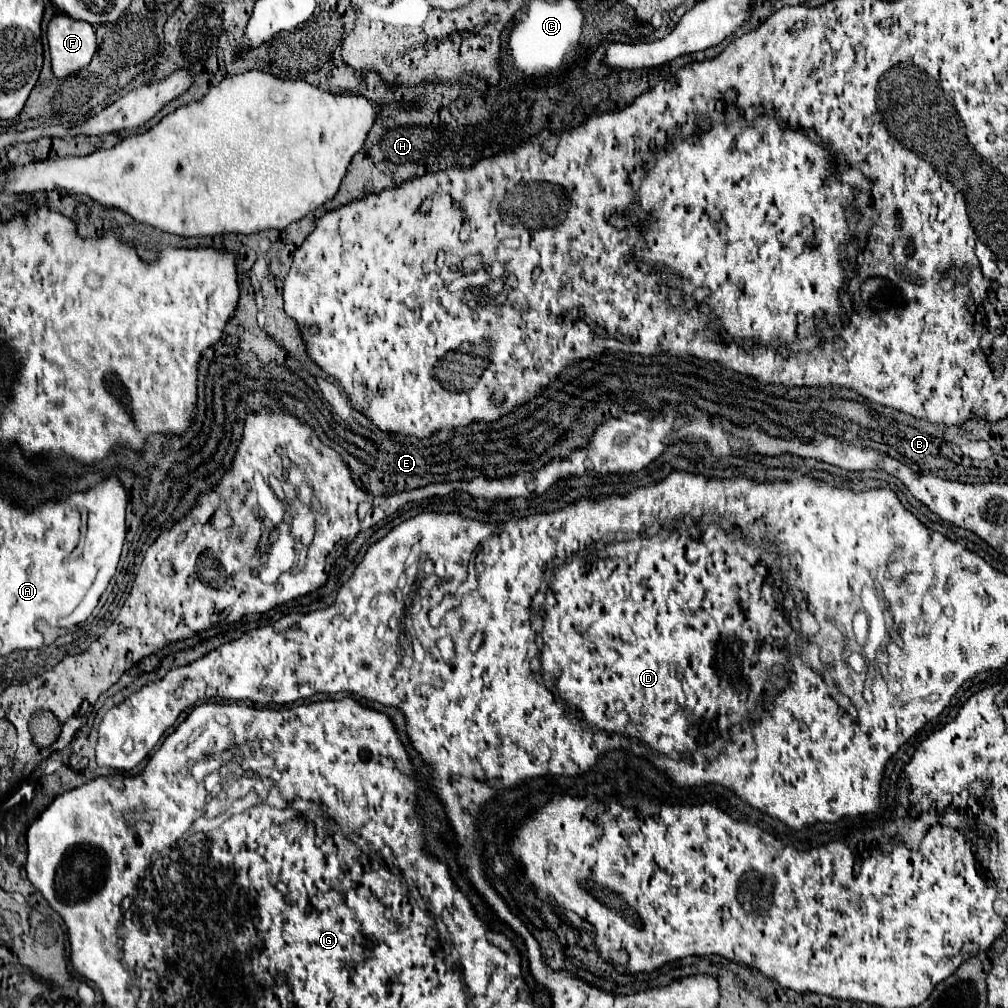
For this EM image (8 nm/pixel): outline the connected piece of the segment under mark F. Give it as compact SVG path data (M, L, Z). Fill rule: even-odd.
M64 13L54 15L48 23L48 45L54 75L66 77L88 67L92 55L96 53L94 27Z

